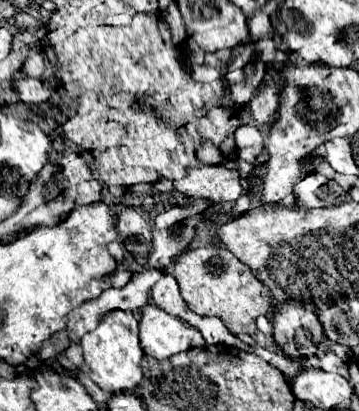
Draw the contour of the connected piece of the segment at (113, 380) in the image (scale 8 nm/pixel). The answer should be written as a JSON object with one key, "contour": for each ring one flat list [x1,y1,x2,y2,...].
{"contour":[[110,311,106,313,98,327,90,333,86,333,80,341,84,351,86,369,90,373,90,379,104,391,116,393,116,391,132,391,142,381,142,369,140,361,144,351,140,349,138,341,138,321,134,319,132,311]]}

